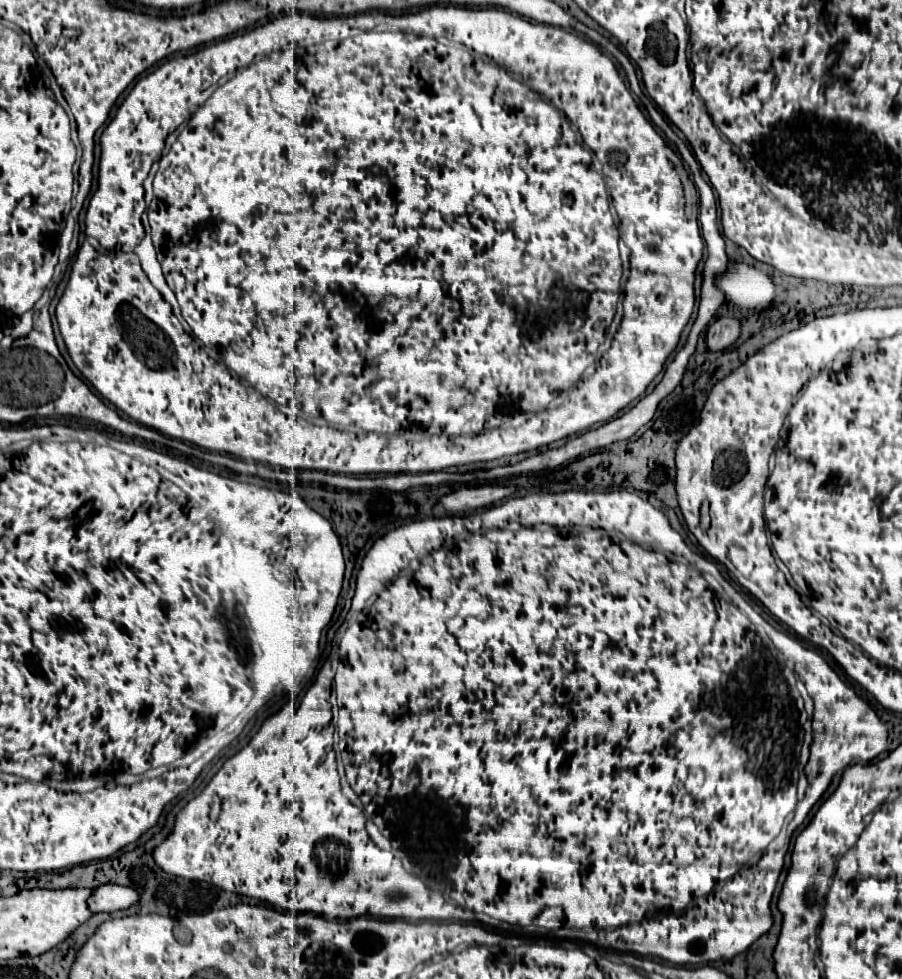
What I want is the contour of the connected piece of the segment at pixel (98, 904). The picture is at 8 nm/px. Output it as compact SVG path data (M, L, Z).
M103 884L95 888L93 896L89 898L89 908L93 912L115 912L135 906L141 900L141 894L133 888L119 886L119 884Z

